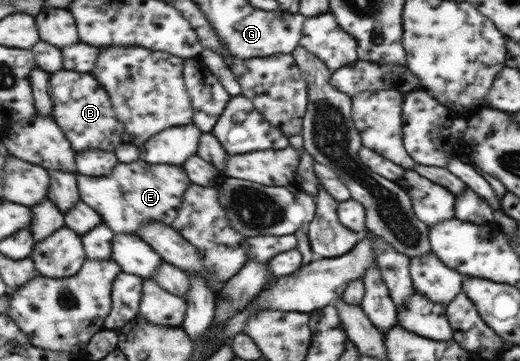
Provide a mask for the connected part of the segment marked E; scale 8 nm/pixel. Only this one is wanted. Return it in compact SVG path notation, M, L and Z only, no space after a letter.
M143 160L130 163L119 162L113 167L111 174L107 176L87 176L86 174L76 174L76 185L80 200L88 204L103 217L103 222L113 230L114 233L125 233L135 235L138 228L147 221L157 221L172 226L176 219L179 208L183 200L185 189L192 183L179 165L151 164Z

